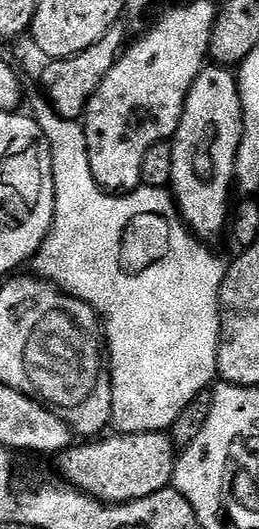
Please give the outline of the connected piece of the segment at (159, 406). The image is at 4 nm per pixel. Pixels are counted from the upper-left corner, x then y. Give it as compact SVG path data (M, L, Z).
M29 92L26 97L27 108L30 116L38 123L44 140L48 142L48 154L52 160L52 174L54 175L54 195L56 196L56 214L52 220L50 231L42 243L42 247L32 258L30 265L35 276L48 281L52 285L60 286L63 293L69 293L82 303L89 305L98 316L104 327L104 336L108 342L108 355L112 366L112 423L111 428L117 434L122 433L159 433L171 430L174 419L182 415L182 407L190 403L198 394L205 392L217 380L218 374L216 364L218 363L218 347L220 346L220 288L224 278L226 261L215 257L207 249L205 242L195 236L191 229L185 225L180 217L180 210L177 209L168 189L149 189L141 187L132 193L113 195L105 193L94 179L90 171L90 159L86 147L86 135L84 126L80 121L62 119L54 111L54 107L48 102L43 92Z

